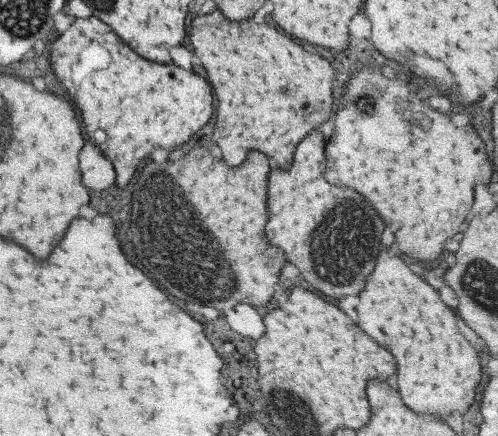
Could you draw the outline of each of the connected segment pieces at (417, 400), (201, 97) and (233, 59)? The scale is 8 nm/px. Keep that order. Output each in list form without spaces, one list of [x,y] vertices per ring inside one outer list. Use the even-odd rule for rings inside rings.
[[[388,250],[380,252],[376,268],[366,280],[366,286],[368,290],[362,290],[360,306],[356,306],[360,316],[358,326],[368,336],[372,336],[382,348],[392,352],[398,364],[398,390],[406,406],[410,406],[416,414],[432,414],[442,420],[446,420],[454,412],[464,414],[474,402],[482,372],[476,350],[458,330],[452,310],[446,304],[442,304],[434,288],[422,282],[398,256],[390,256]]]
[[[94,16],[86,20],[74,19],[72,26],[52,44],[52,54],[66,54],[50,58],[54,74],[66,86],[70,100],[80,110],[88,140],[96,148],[100,148],[100,152],[106,154],[108,160],[112,160],[116,170],[116,184],[122,188],[130,184],[134,170],[154,152],[154,148],[176,150],[178,146],[186,144],[214,114],[214,96],[206,80],[202,80],[194,72],[178,68],[175,64],[162,66],[144,60],[142,56],[132,52],[102,20]]]
[[[220,10],[194,18],[188,34],[218,98],[216,130],[212,140],[222,150],[224,162],[228,166],[240,166],[250,150],[260,150],[268,158],[274,158],[278,168],[290,170],[296,144],[330,118],[334,104],[332,86],[336,81],[330,62],[318,54],[304,52],[296,42],[268,24],[256,24],[252,20],[230,22],[222,16]]]

